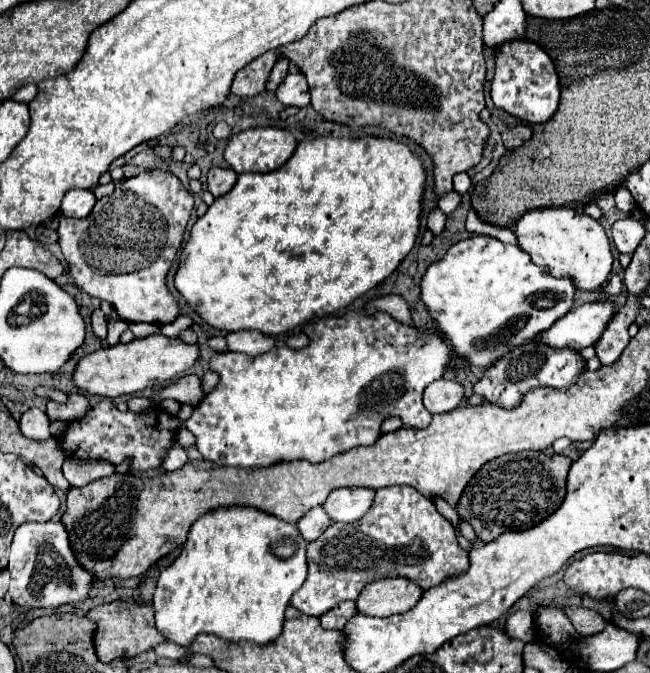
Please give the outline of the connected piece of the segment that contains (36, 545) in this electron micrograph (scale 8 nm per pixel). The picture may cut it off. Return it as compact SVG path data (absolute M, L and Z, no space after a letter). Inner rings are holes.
M25 522L15 530L13 544L9 548L9 596L23 608L49 608L57 610L69 602L87 600L87 592L93 584L93 576L85 572L69 548L69 536L61 522Z

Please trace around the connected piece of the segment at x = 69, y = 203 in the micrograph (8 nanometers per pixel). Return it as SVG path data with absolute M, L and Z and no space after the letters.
M81 188L67 190L65 196L63 196L63 202L61 202L61 208L59 208L57 216L85 218L93 210L95 202L97 202L97 198L95 198L95 194L91 190L81 190Z

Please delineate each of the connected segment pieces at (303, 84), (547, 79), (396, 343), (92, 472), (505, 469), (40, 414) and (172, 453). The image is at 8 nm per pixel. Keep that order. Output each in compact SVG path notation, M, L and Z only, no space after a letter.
M301 72L287 74L287 78L279 84L275 94L285 106L299 106L301 108L301 106L309 104L309 88L307 88L307 80Z
M525 38L507 40L495 48L495 64L491 98L497 108L529 124L547 122L555 114L559 106L559 78L545 50Z
M347 312L343 316L327 316L327 318L321 318L317 322L307 322L307 336L311 338L311 344L303 350L291 350L291 348L283 346L283 348L273 348L267 354L261 354L257 358L247 356L247 354L239 354L239 352L213 354L213 358L209 360L209 368L219 374L219 382L201 400L201 404L195 406L193 414L185 420L185 428L197 436L197 444L199 444L197 450L201 452L201 456L205 460L211 460L211 462L221 464L221 466L243 466L243 468L247 468L247 466L267 468L267 466L273 466L277 462L289 462L289 460L323 462L323 460L329 460L329 458L333 458L341 452L347 452L351 448L357 448L357 446L373 446L377 442L381 422L389 416L401 418L403 424L409 426L409 428L425 428L431 422L431 414L423 406L423 390L431 382L435 382L443 376L445 366L453 358L453 352L451 352L449 344L439 334L435 334L435 332L423 334L419 328L401 326L397 320L393 320L385 312L377 312L373 316L367 316L365 312Z
M67 457L62 466L62 472L71 486L83 486L83 484L89 484L97 478L111 476L115 472L115 466L105 464L105 462L85 462L85 464L81 464L81 460Z
M551 448L543 452L517 452L489 460L469 480L459 500L457 512L467 520L481 542L491 542L503 532L527 530L551 516L565 500L565 484L571 460L555 454Z
M29 408L21 418L21 434L31 440L47 440L47 438L51 438L49 424L51 422L49 422L49 416L45 414L45 410Z
M173 444L173 448L169 450L169 456L163 460L163 470L167 470L167 472L179 470L185 462L187 462L185 450L183 450L179 444Z

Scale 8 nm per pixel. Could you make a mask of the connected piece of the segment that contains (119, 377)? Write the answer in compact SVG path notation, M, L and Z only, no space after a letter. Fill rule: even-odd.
M153 334L153 336L145 336L145 338L135 338L129 344L117 344L117 346L109 346L109 348L99 348L99 350L95 350L91 354L85 354L77 362L75 372L71 374L71 380L81 392L97 394L97 396L105 396L105 398L117 398L117 396L141 392L145 388L163 386L165 382L169 382L171 378L175 378L183 370L189 370L197 362L197 358L199 358L199 350L197 350L195 344L187 346L187 344L181 344L181 340L177 340L177 338L167 338L163 334Z

